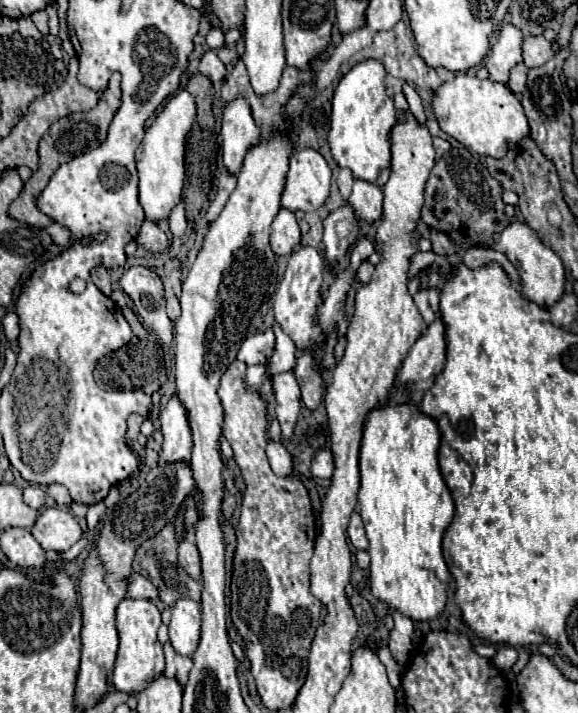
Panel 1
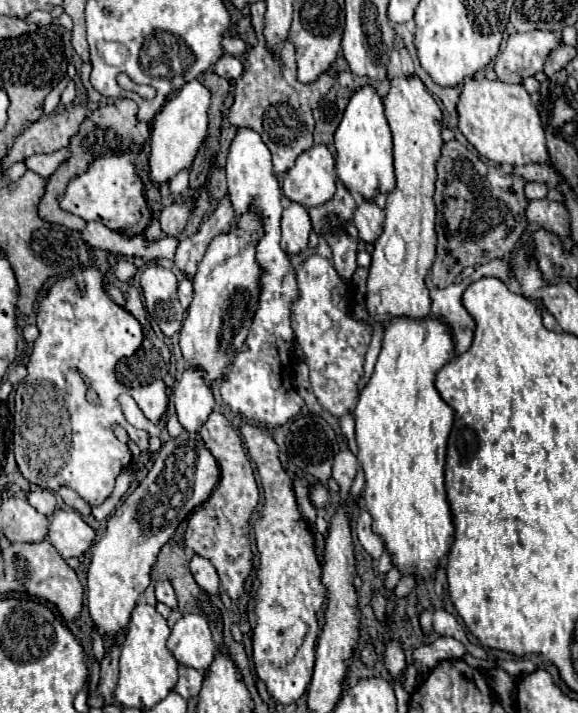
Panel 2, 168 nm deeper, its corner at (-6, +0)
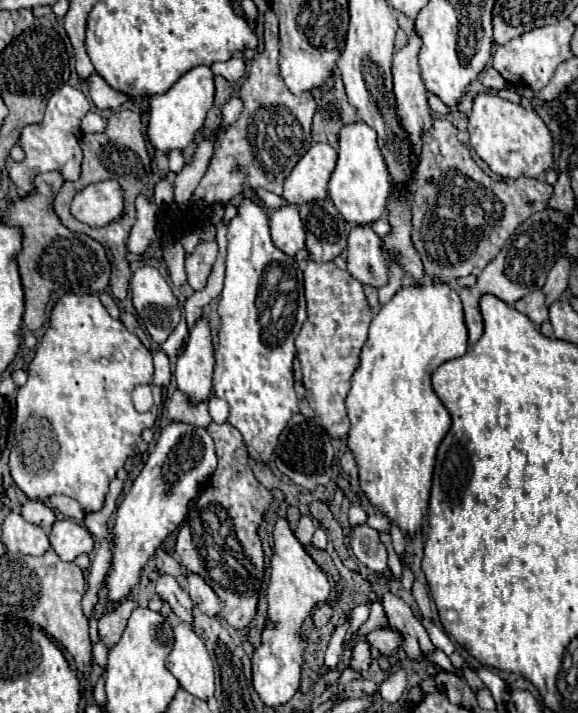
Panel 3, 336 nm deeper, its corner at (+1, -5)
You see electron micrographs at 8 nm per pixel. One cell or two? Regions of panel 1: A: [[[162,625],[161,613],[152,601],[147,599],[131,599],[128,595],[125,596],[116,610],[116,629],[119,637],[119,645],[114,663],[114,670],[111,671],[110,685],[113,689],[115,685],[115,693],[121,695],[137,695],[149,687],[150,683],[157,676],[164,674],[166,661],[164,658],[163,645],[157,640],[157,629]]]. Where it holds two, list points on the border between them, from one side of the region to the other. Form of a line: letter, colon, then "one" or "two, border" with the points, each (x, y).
A: one

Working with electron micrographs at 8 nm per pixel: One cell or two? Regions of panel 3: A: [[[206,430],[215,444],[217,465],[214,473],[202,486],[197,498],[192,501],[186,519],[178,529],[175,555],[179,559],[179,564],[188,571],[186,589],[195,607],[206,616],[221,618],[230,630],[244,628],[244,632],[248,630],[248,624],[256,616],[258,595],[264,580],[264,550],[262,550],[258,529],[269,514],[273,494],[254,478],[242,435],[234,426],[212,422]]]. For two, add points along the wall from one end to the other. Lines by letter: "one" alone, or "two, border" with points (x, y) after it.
A: two, border (188, 572), (199, 575), (217, 596), (220, 605), (219, 616)

